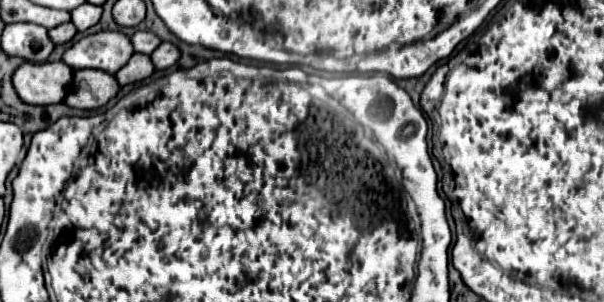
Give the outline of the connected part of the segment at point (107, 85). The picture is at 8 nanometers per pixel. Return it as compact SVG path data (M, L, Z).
M97 69L75 71L73 89L65 99L65 105L77 109L99 109L107 105L119 91L115 75Z

